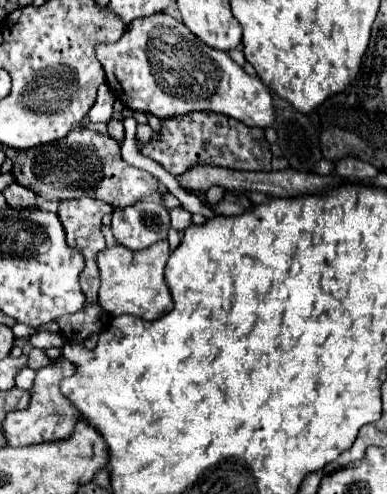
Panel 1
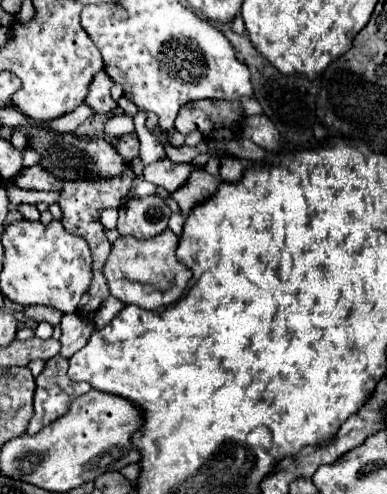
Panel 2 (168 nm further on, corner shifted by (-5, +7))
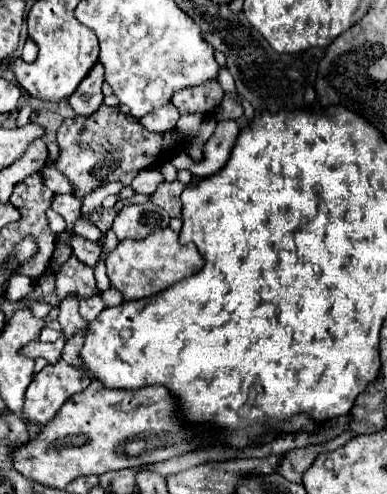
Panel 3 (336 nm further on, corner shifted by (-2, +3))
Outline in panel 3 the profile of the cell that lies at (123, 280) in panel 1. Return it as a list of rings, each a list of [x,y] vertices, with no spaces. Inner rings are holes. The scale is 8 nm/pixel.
[[[165,228],[161,232],[153,232],[153,236],[147,236],[145,240],[119,242],[117,248],[109,252],[105,264],[111,286],[123,294],[125,302],[129,302],[161,294],[183,278],[195,274],[203,266],[203,260],[193,244],[179,244],[177,234],[171,228]]]

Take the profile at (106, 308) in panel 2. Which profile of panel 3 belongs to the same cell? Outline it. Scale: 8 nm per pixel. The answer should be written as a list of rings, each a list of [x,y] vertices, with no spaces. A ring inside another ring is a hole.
[[[109,288],[109,290],[103,292],[103,302],[105,302],[105,308],[121,306],[121,304],[123,304],[123,296],[121,296],[115,288]]]

